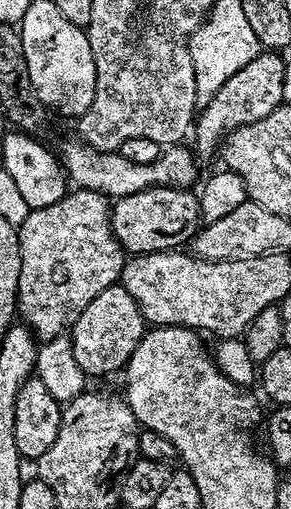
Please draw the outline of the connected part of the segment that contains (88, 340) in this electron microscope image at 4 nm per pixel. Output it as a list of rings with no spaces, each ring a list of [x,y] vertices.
[[[119,283],[112,285],[107,287],[107,291],[95,295],[95,299],[87,303],[83,315],[79,315],[79,319],[73,324],[71,340],[75,359],[86,378],[105,377],[108,373],[120,374],[131,359],[135,347],[139,347],[145,332],[147,322],[135,299],[131,299],[131,295],[127,295],[127,291]]]

